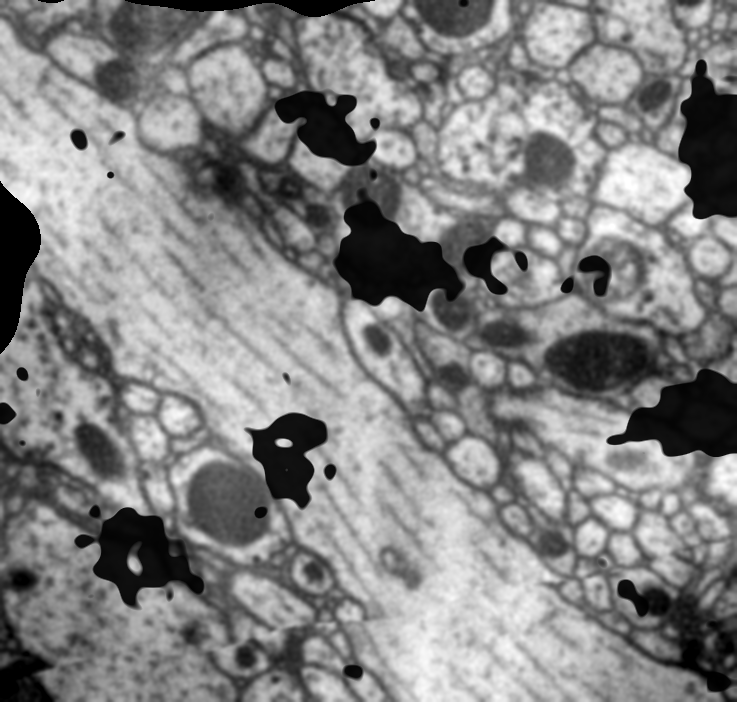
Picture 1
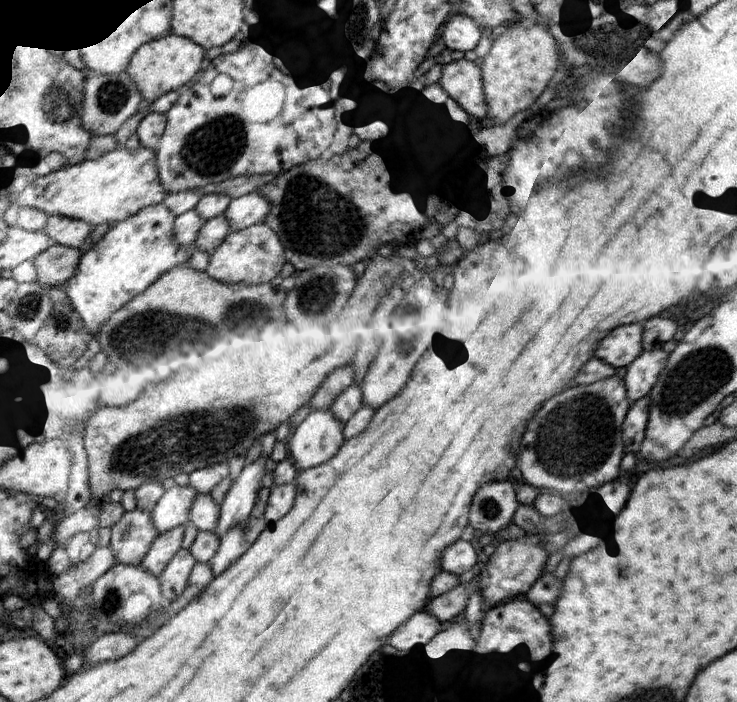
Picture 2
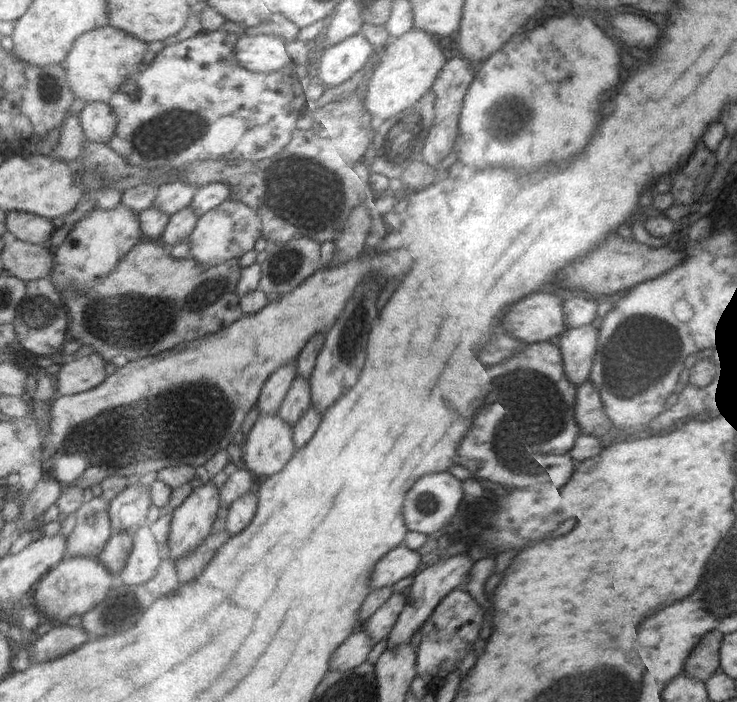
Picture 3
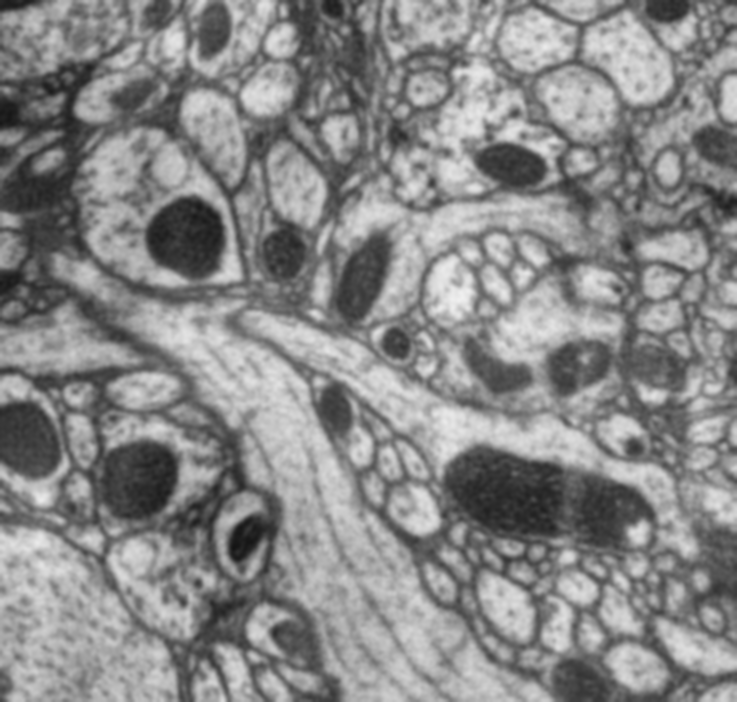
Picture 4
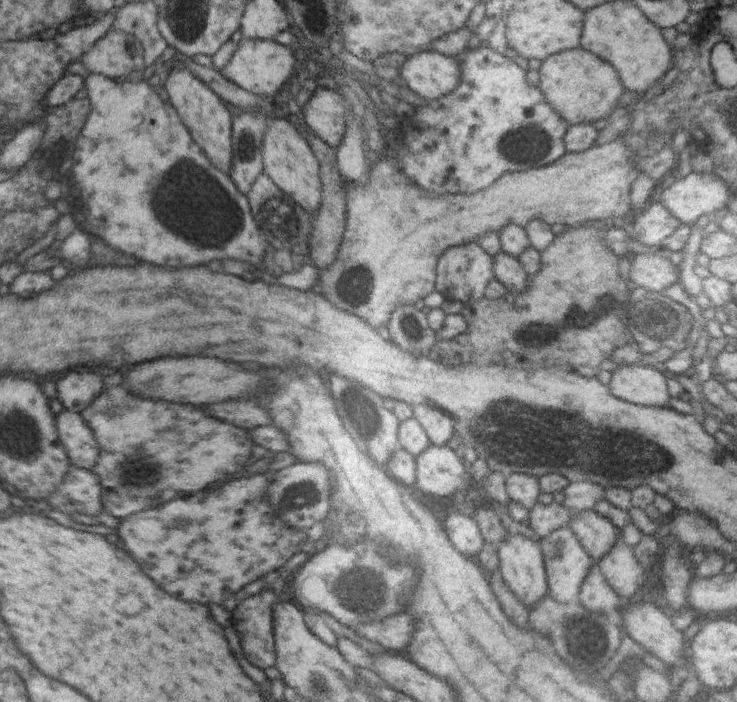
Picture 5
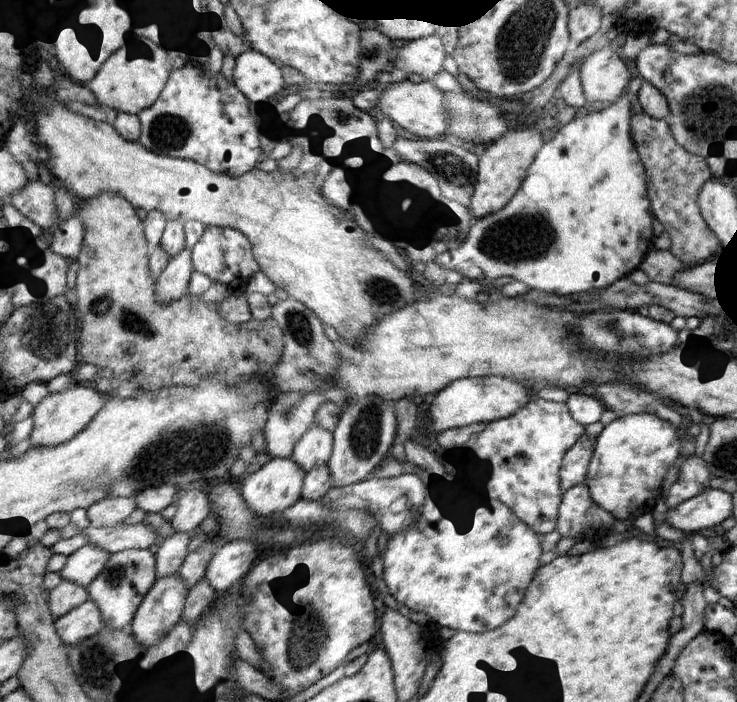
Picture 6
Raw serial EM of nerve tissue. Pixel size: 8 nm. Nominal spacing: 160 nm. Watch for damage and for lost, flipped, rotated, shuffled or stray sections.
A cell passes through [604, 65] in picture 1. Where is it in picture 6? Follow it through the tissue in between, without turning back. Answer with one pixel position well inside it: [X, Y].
[132, 80]

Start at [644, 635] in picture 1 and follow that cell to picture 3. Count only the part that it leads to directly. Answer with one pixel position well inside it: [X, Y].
[59, 641]

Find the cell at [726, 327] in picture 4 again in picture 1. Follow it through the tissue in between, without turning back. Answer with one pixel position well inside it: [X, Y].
[736, 235]

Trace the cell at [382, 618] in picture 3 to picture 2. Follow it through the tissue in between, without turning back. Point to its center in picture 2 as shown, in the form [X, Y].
[445, 608]

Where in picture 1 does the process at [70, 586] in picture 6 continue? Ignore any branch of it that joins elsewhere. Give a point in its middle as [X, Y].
[652, 533]

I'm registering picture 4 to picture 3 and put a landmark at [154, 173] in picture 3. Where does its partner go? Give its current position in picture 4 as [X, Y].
[513, 206]

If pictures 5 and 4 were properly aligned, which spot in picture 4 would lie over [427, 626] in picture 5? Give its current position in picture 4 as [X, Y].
[390, 688]

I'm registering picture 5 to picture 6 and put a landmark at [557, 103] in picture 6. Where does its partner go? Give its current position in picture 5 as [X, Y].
[158, 71]

